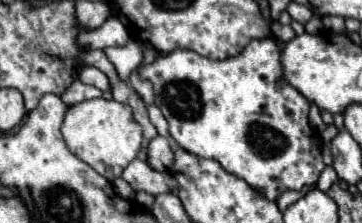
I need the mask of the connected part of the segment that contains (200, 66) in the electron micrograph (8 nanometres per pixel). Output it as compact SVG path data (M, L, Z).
M274 38L252 40L238 56L226 60L210 60L192 50L172 50L158 54L150 64L138 66L136 72L152 82L156 94L154 104L168 120L170 136L190 154L218 160L224 170L246 180L252 188L260 188L270 200L276 200L286 190L300 190L318 182L324 170L320 154L322 140L308 124L310 102L296 88L290 88L290 84L278 86L282 62Z

